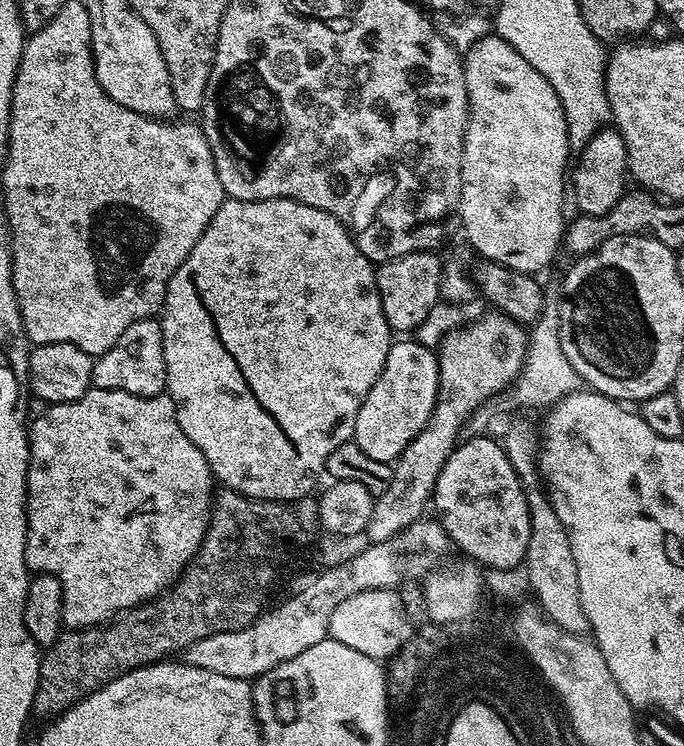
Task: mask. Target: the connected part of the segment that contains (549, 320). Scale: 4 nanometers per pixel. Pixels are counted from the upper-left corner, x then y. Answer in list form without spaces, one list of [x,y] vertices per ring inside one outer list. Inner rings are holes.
[[[554,276],[548,282],[546,280],[541,288],[543,290],[543,310],[539,319],[531,327],[523,370],[510,387],[504,388],[499,394],[487,399],[478,410],[472,412],[457,436],[461,443],[473,440],[477,436],[499,433],[509,418],[527,413],[524,412],[526,410],[547,409],[561,398],[579,391],[582,384],[581,378],[574,370],[574,366],[570,365],[561,344],[561,320],[565,304],[563,277]]]

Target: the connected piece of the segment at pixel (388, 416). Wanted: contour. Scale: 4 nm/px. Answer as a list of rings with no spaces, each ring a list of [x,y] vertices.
[[[400,338],[386,354],[386,366],[366,394],[356,419],[354,443],[370,458],[394,462],[426,427],[440,389],[440,361],[437,353],[416,338]]]

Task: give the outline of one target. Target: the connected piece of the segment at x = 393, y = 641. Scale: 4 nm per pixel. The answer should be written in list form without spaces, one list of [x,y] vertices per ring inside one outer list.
[[[366,589],[347,598],[334,610],[328,635],[342,642],[342,646],[358,650],[358,654],[366,654],[372,660],[384,662],[396,656],[406,642],[408,624],[405,624],[404,612],[401,612],[400,601],[395,596],[389,595],[386,589]]]

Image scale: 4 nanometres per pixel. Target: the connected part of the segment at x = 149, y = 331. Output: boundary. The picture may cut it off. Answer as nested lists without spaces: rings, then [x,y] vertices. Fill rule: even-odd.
[[[156,318],[139,320],[130,326],[101,356],[92,362],[92,387],[102,390],[122,390],[135,396],[159,396],[168,387],[166,354],[162,350],[162,330]]]

